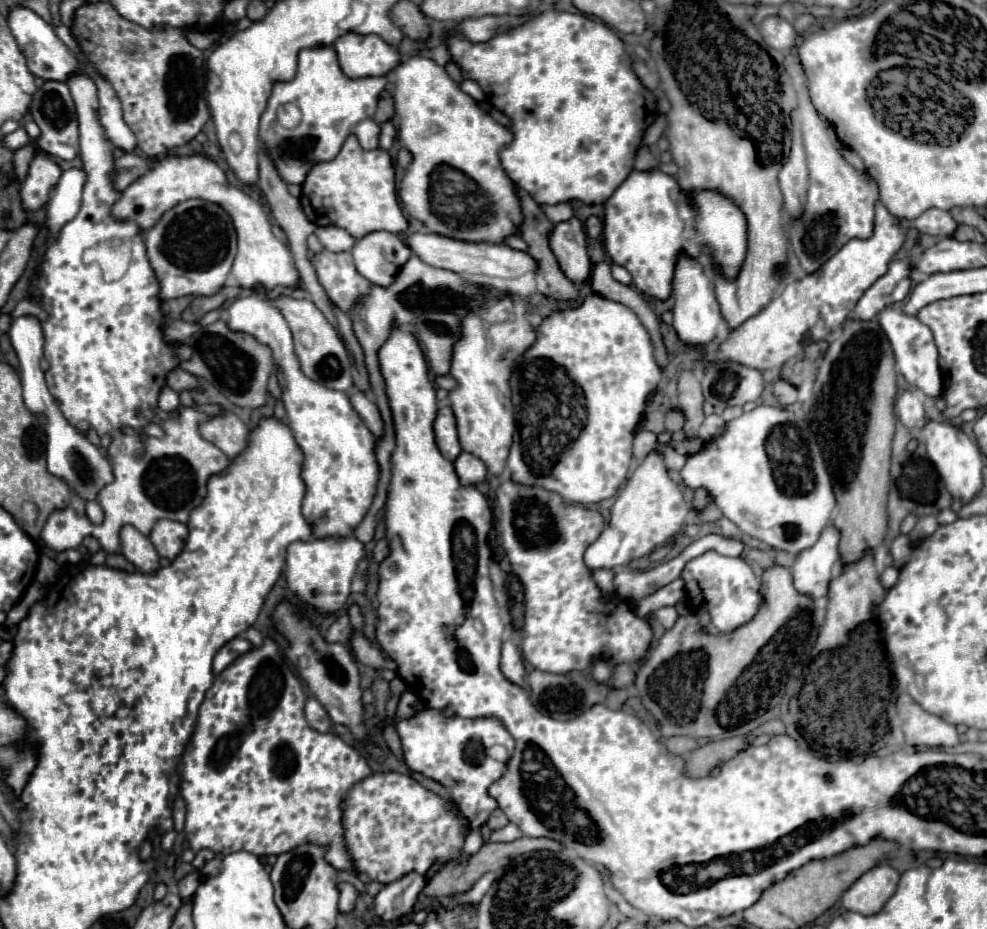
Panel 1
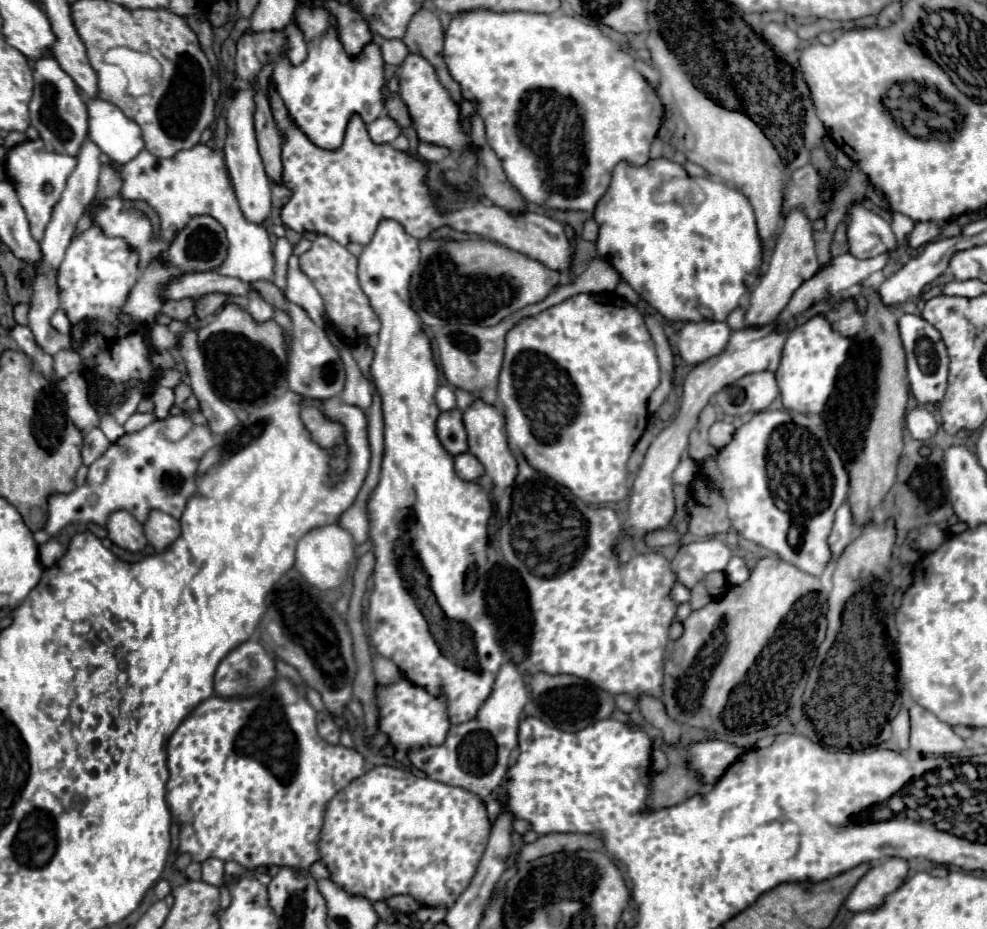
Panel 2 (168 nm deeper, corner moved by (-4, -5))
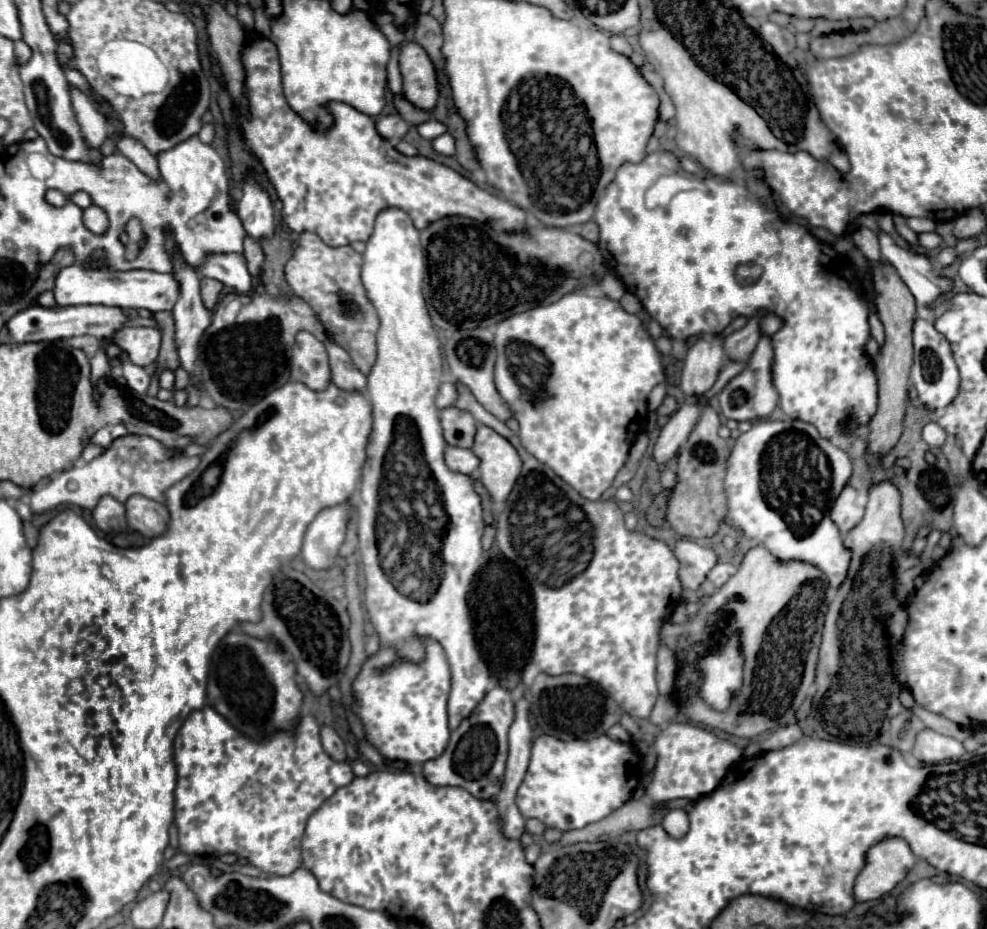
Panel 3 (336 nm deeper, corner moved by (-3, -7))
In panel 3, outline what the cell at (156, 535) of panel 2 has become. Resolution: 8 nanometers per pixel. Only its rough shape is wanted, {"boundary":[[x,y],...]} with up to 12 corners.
{"boundary":[[135,494],[125,502],[129,528],[147,538],[165,532],[163,504]]}

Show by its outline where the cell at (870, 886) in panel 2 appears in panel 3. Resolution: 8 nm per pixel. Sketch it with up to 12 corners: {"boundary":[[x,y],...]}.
{"boundary":[[883,838],[865,854],[855,900],[891,892],[915,864],[903,838]]}

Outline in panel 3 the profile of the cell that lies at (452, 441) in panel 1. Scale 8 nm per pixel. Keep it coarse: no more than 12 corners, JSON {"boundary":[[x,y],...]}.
{"boundary":[[441,412],[447,444],[473,446],[477,422],[469,412]]}

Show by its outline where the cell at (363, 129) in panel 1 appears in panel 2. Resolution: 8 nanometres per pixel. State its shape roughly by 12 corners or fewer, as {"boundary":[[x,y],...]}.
{"boundary":[[380,116],[368,124],[372,142],[386,144],[400,134],[392,118]]}

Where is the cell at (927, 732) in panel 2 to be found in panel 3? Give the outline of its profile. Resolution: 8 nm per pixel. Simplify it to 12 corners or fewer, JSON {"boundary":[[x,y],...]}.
{"boundary":[[925,728],[917,734],[913,756],[941,764],[965,754],[959,740]]}

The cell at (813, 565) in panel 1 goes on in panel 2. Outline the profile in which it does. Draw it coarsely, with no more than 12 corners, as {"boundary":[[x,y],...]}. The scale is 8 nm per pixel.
{"boundary":[[850,506],[836,512],[828,536],[834,560],[854,540],[856,528]]}

